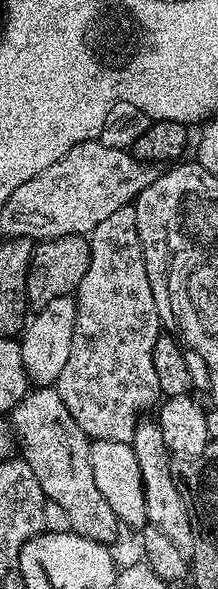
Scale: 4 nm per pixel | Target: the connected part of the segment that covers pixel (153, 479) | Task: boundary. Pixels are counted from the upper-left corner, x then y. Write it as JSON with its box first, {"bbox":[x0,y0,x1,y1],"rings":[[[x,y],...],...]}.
{"bbox":[130,420,196,555],"rings":[[[141,420],[137,424],[130,442],[134,459],[138,459],[138,471],[142,475],[144,484],[147,524],[158,527],[162,535],[166,535],[174,542],[174,547],[178,547],[188,555],[192,552],[196,538],[192,530],[192,520],[188,514],[188,504],[182,499],[176,486],[176,477],[172,473],[172,461],[166,443],[162,439],[160,426],[155,420],[147,420]]]}

